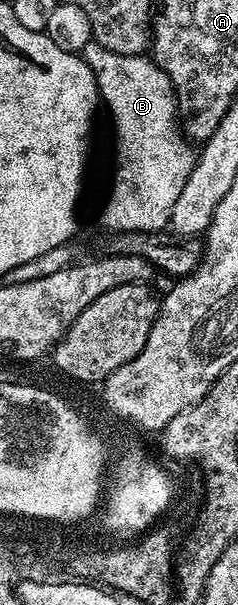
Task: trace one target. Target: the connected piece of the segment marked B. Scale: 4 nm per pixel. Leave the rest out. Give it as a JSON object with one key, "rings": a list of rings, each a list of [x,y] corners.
{"rings":[[[97,45],[91,48],[84,58],[98,79],[101,102],[110,110],[118,134],[114,184],[102,211],[102,223],[110,233],[158,231],[169,224],[172,205],[176,205],[196,158],[195,148],[182,143],[184,132],[170,75],[142,55],[112,53]]]}

